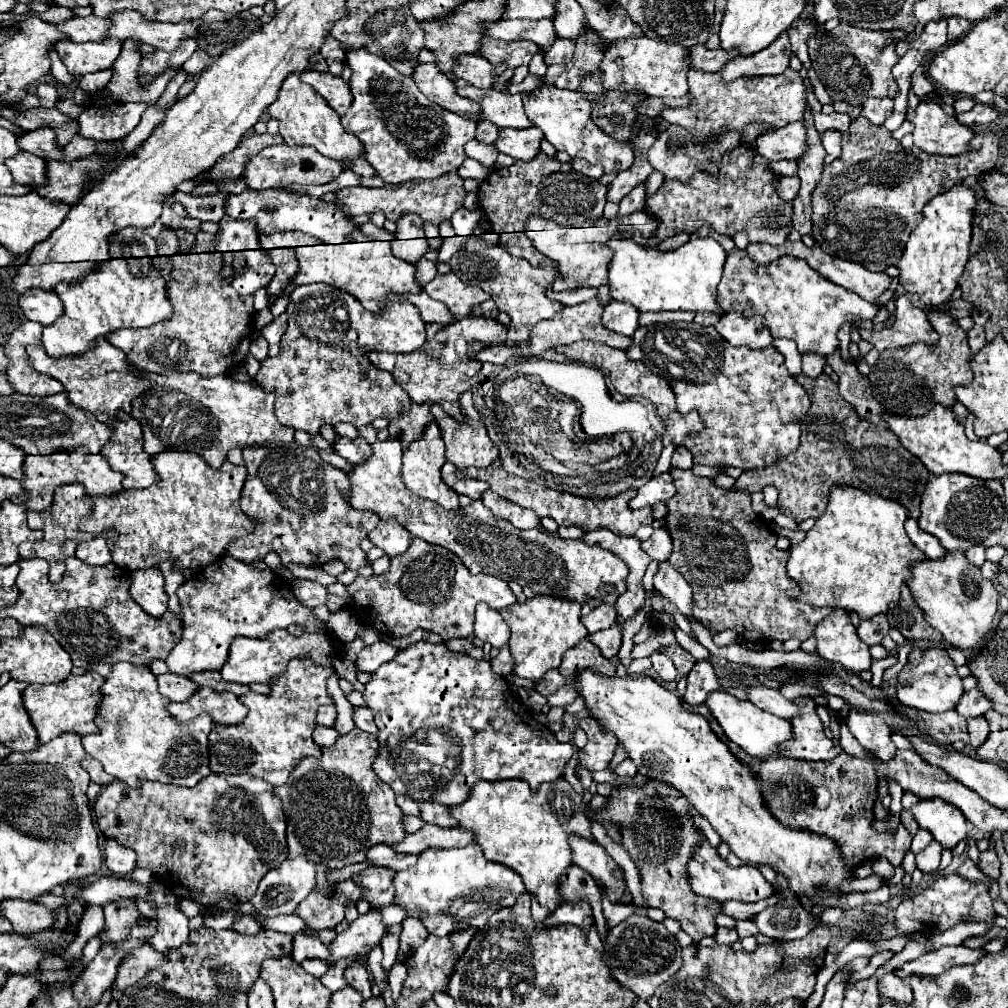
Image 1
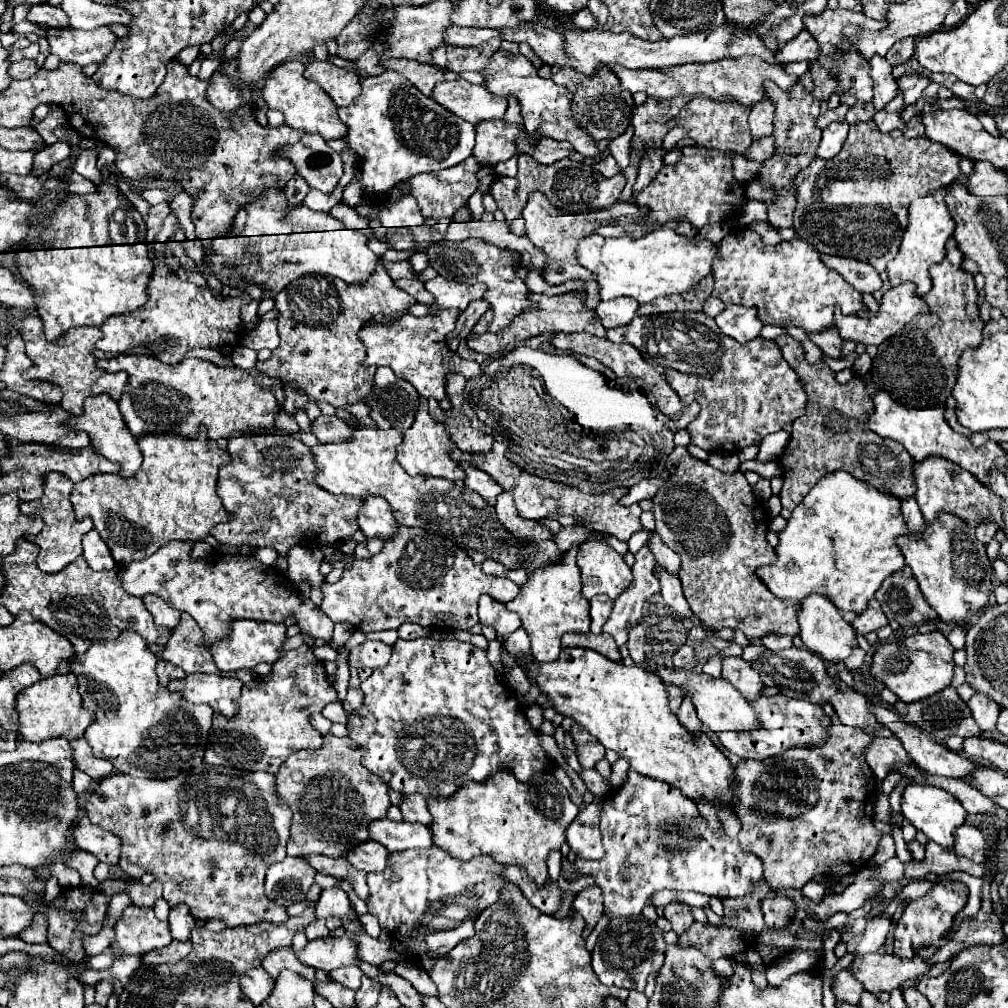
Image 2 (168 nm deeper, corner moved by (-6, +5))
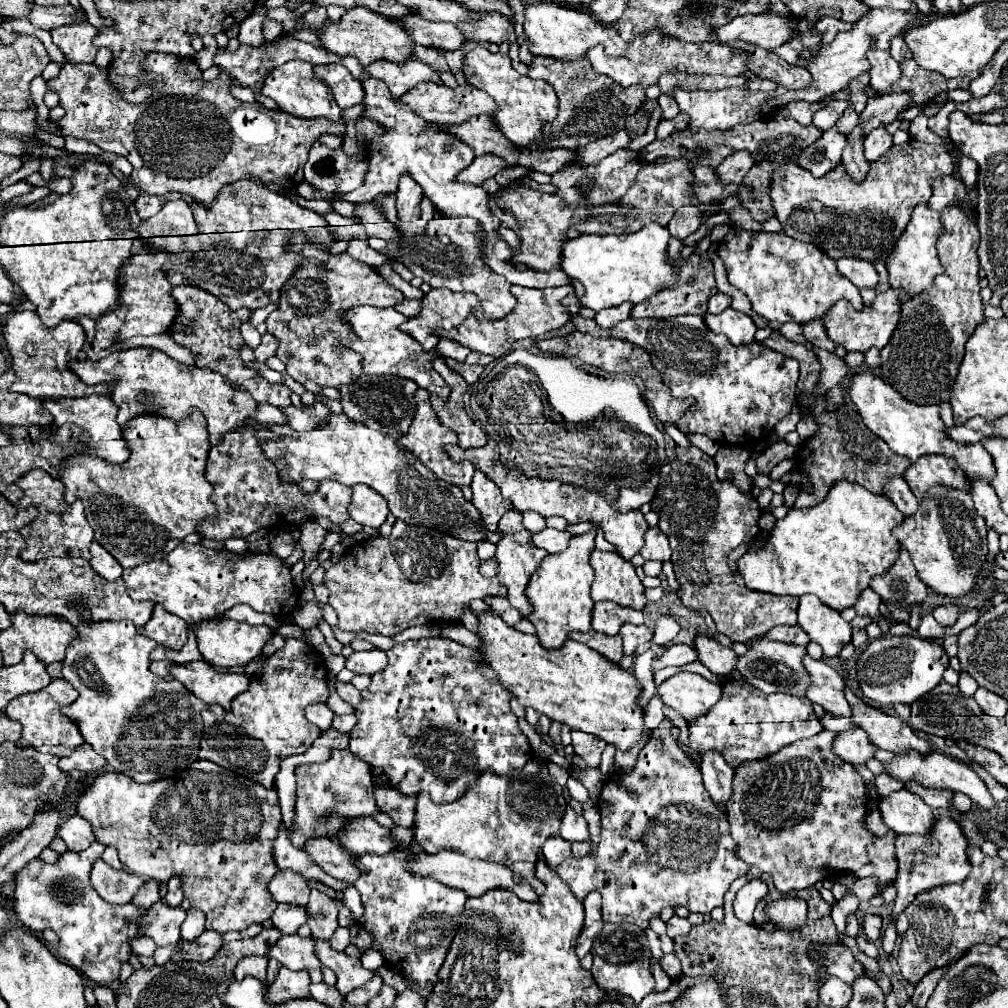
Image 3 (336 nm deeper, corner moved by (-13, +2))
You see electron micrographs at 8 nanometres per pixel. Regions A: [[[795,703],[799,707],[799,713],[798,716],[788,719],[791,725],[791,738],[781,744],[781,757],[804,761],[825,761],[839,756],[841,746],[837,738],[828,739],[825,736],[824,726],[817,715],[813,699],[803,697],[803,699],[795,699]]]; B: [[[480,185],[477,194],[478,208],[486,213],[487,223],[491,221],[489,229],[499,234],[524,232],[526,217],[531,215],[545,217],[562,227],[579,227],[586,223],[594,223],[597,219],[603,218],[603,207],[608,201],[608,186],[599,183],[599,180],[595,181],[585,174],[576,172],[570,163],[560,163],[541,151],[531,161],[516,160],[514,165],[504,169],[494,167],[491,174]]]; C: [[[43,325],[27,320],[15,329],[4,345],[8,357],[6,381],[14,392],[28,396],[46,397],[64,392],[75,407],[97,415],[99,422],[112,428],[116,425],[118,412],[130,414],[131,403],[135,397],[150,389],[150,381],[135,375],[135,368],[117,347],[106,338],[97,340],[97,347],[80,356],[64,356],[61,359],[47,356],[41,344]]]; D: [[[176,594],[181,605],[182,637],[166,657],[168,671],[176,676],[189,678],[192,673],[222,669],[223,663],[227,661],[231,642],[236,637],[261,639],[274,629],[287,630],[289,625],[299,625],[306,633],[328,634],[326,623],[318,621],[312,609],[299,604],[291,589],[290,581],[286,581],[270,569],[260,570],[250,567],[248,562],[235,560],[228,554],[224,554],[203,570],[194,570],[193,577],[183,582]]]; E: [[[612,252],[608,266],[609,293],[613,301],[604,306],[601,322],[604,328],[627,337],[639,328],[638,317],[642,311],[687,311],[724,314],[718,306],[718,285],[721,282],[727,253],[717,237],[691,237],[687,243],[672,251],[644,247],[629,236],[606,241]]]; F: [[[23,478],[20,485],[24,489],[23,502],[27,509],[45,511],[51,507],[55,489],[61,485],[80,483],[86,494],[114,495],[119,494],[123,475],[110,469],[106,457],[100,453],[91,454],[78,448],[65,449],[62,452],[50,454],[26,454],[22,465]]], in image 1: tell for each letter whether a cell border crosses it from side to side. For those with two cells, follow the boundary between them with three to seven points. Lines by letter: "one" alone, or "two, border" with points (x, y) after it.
A: one
B: one
C: two, border (40, 343), (31, 343), (25, 349), (27, 360), (38, 371), (58, 380), (64, 391)
D: one
E: two, border (613, 300), (625, 300), (639, 312)
F: one

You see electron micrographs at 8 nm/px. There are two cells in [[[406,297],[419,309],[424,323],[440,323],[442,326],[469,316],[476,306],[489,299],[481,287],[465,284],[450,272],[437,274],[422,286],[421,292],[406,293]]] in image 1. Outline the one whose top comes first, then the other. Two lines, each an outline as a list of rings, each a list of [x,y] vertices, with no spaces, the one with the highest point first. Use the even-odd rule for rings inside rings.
[[[454,273],[437,274],[434,279],[422,286],[422,291],[427,293],[431,299],[444,303],[451,312],[454,320],[472,314],[472,310],[489,299],[489,295],[478,287],[468,285]]]
[[[421,290],[419,293],[406,293],[407,300],[419,309],[421,320],[424,323],[440,323],[442,326],[454,322],[447,306],[436,299],[431,299]]]

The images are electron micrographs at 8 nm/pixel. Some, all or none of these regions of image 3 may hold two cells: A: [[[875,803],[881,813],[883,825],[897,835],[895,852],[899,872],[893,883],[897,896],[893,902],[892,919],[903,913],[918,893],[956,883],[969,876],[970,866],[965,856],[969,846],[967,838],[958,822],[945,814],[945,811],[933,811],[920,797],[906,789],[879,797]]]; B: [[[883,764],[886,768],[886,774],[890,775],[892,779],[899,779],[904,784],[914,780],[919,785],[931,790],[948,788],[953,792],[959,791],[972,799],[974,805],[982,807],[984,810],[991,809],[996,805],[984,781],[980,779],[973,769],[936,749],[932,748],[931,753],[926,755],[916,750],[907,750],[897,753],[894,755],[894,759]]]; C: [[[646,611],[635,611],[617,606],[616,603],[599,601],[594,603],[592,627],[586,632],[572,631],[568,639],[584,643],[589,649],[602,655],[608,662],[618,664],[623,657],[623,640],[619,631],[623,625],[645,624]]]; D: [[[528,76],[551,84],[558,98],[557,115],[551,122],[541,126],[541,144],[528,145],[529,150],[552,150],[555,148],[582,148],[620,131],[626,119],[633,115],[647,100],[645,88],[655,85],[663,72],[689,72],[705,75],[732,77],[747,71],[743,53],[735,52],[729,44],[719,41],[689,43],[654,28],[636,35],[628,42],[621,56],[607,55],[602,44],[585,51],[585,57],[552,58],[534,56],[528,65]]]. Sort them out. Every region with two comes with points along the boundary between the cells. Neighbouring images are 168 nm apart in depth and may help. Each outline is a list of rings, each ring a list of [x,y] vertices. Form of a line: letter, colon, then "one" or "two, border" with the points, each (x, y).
A: two, border (936, 812), (932, 817), (932, 823), (927, 833), (922, 835), (900, 833), (897, 835)
B: one
C: two, border (591, 630), (593, 629), (603, 634), (618, 635)
D: two, border (585, 57), (594, 70), (613, 78), (622, 86), (640, 85), (645, 87)

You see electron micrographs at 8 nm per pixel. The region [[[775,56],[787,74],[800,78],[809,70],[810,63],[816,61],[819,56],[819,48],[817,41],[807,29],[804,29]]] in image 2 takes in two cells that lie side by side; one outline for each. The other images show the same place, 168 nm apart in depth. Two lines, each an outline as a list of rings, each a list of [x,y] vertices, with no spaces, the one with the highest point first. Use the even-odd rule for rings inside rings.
[[[804,29],[775,56],[779,64],[801,62],[802,60],[811,63],[819,56],[819,48],[817,41],[813,39],[807,29]]]
[[[805,60],[801,61],[801,62],[792,62],[789,64],[779,64],[781,66],[781,68],[783,68],[785,70],[785,72],[787,72],[787,74],[792,75],[792,76],[796,76],[797,78],[801,77],[801,75],[803,75],[806,71],[809,70],[810,67],[810,63],[806,62]]]

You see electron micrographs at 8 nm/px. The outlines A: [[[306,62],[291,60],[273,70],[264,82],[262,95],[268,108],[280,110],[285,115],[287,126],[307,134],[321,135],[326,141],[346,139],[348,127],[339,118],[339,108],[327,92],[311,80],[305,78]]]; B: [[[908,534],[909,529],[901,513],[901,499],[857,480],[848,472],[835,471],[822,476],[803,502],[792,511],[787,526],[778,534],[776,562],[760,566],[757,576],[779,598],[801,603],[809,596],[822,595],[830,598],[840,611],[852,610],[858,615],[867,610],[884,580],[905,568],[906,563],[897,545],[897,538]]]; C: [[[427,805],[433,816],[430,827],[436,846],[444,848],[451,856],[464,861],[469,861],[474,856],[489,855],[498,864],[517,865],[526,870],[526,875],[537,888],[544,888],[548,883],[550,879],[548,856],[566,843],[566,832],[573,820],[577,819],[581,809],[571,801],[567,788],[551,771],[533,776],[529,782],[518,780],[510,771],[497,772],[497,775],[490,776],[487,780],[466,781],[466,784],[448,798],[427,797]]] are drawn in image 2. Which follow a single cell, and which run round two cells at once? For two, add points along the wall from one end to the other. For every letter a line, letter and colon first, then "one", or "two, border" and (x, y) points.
A: one
B: one
C: one

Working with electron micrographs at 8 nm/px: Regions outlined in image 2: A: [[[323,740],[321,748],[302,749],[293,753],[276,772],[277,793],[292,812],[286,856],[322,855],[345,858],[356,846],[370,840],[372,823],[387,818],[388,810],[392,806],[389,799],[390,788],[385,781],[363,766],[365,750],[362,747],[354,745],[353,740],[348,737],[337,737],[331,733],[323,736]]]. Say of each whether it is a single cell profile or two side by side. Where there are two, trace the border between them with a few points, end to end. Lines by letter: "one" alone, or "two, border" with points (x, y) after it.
A: one

